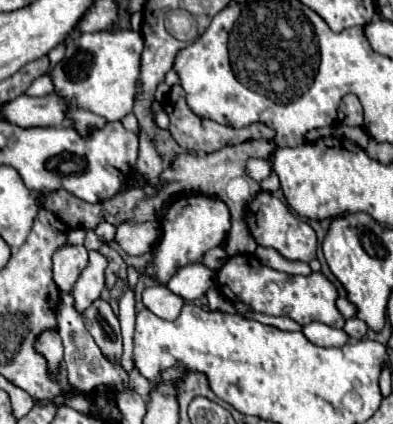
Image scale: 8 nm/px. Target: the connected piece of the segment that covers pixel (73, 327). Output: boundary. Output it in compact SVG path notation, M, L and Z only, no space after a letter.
M71 292L61 294L61 302L57 308L57 324L59 324L59 336L63 340L63 348L65 348L65 368L67 368L71 386L75 386L85 394L93 392L95 386L101 386L101 384L113 392L121 392L129 388L127 372L119 364L111 364L107 358L103 358L99 346L95 346L95 340L91 338L91 334L87 334L87 328L83 326L83 316L79 316L79 312L75 310L75 300Z

